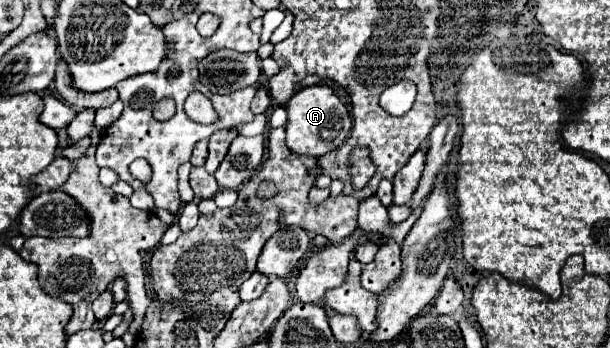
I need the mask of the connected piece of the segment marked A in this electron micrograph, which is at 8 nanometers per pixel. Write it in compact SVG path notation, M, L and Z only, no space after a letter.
M312 85L296 91L292 99L286 103L288 123L286 123L286 145L294 153L304 153L312 157L322 157L334 149L338 149L352 129L352 119L348 115L346 105L328 85Z

